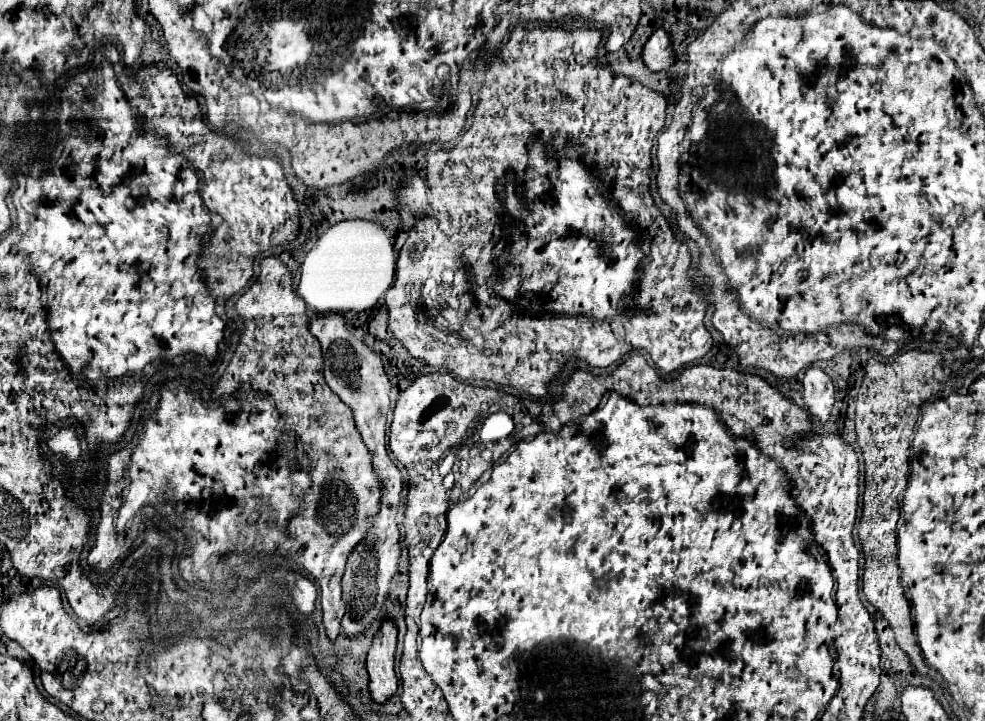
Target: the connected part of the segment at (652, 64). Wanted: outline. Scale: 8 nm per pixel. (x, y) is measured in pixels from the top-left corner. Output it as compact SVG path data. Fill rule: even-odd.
M656 30L642 48L642 62L648 70L664 70L672 64L670 36L666 30Z

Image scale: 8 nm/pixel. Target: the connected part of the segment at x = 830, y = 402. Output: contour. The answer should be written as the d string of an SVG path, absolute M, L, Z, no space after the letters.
M818 366L806 370L806 380L802 380L802 400L808 414L822 426L828 422L834 406L834 384L826 372Z

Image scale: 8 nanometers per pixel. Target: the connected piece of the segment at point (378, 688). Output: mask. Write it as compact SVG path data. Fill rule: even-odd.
M384 622L366 658L366 668L370 676L370 696L376 704L384 704L396 694L398 678L394 674L394 650L396 626L392 622Z

